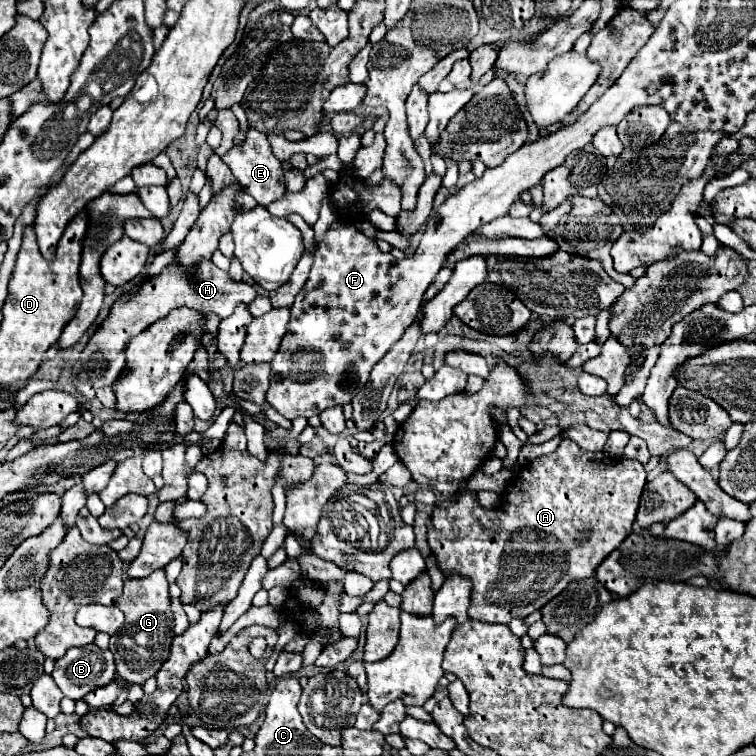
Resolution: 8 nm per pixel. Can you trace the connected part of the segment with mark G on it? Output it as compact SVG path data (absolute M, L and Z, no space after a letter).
M159 568L149 578L133 580L127 578L121 596L115 600L115 606L125 614L123 630L111 636L109 650L115 656L117 674L131 684L143 684L151 676L155 676L161 664L169 658L173 632L173 614L171 614L171 598L169 598L169 582L165 570Z

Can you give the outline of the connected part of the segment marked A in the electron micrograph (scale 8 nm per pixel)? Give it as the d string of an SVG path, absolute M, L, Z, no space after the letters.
M563 438L555 452L535 458L515 472L497 510L481 508L475 492L461 492L457 500L437 504L429 524L429 546L445 574L457 572L473 580L469 618L487 624L509 624L513 618L525 618L547 604L569 582L595 574L605 556L633 532L643 486L645 470L641 462L613 458L605 452L585 452L573 440Z

